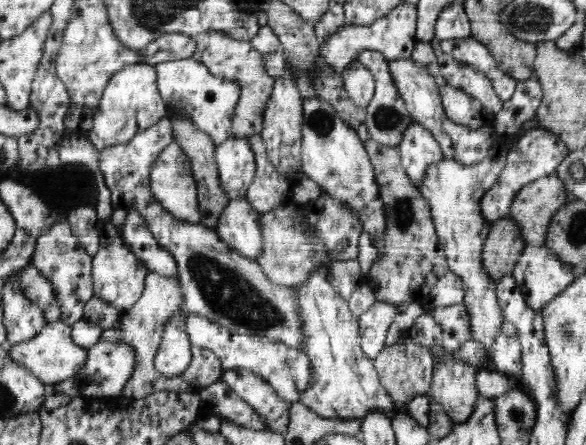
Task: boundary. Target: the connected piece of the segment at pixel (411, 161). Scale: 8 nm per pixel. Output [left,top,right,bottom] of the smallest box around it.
[396,123,444,188]

